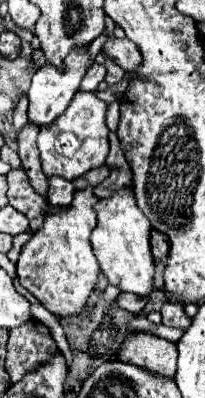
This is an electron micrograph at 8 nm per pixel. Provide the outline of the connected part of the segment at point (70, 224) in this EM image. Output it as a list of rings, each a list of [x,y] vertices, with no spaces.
[[[94,186],[74,192],[70,206],[62,206],[44,218],[40,230],[32,232],[24,244],[18,260],[18,280],[30,290],[52,314],[66,318],[80,314],[98,278],[98,260],[90,252],[90,232],[96,226],[94,206],[100,198],[94,194]]]

